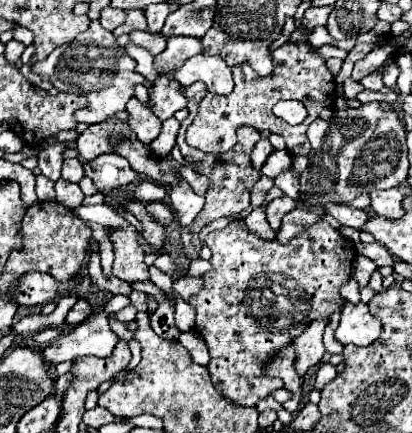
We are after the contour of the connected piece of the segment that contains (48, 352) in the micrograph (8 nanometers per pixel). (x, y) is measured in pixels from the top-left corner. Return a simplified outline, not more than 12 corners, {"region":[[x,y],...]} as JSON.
{"region":[[92,313],[42,353],[52,365],[108,357],[118,343],[106,313]]}

